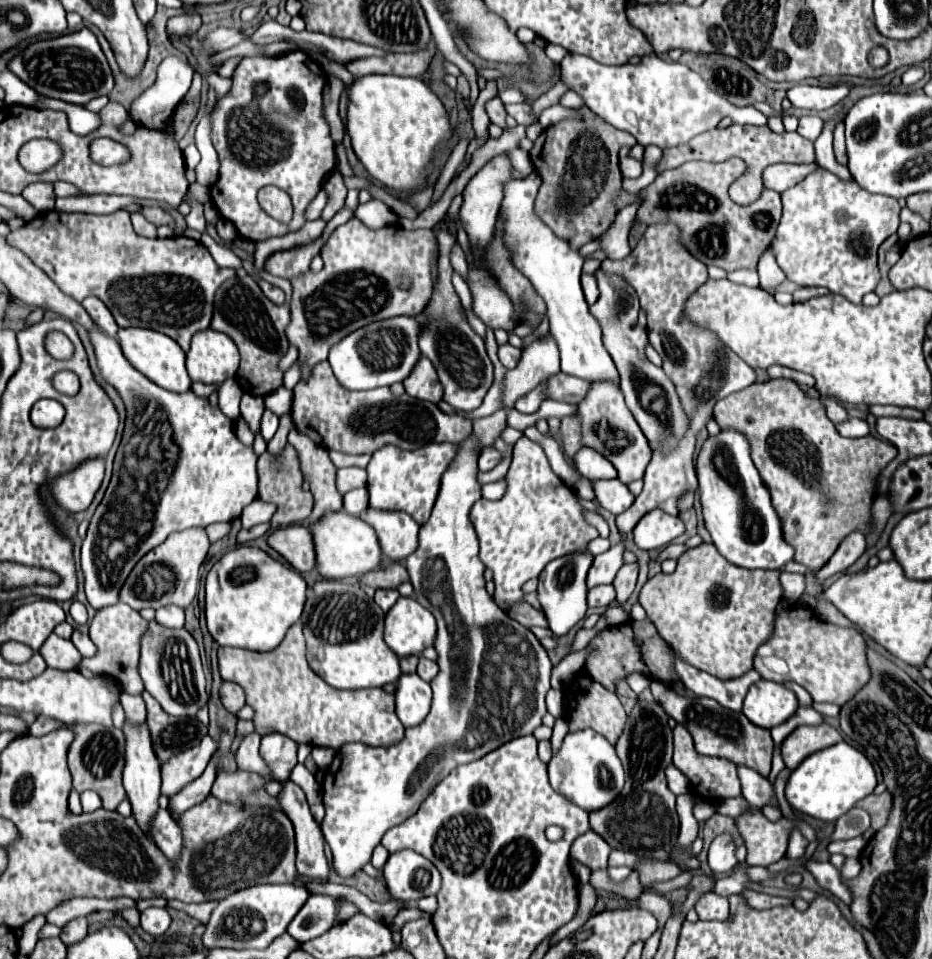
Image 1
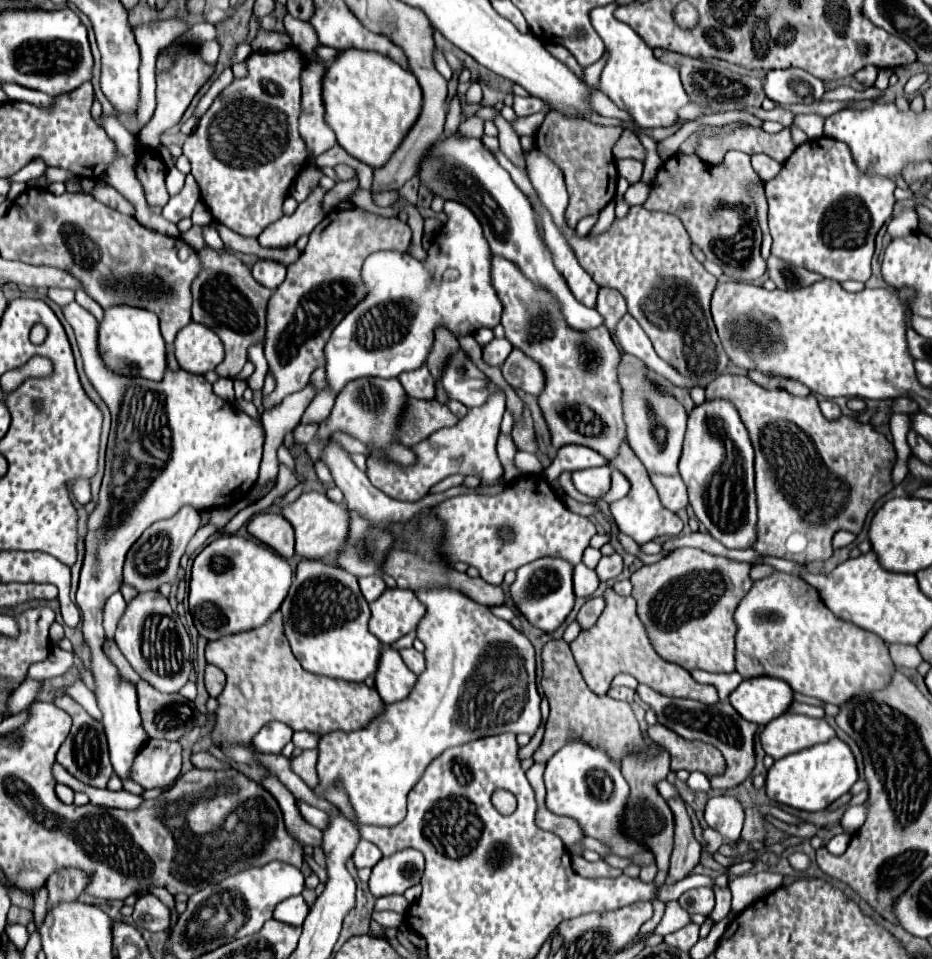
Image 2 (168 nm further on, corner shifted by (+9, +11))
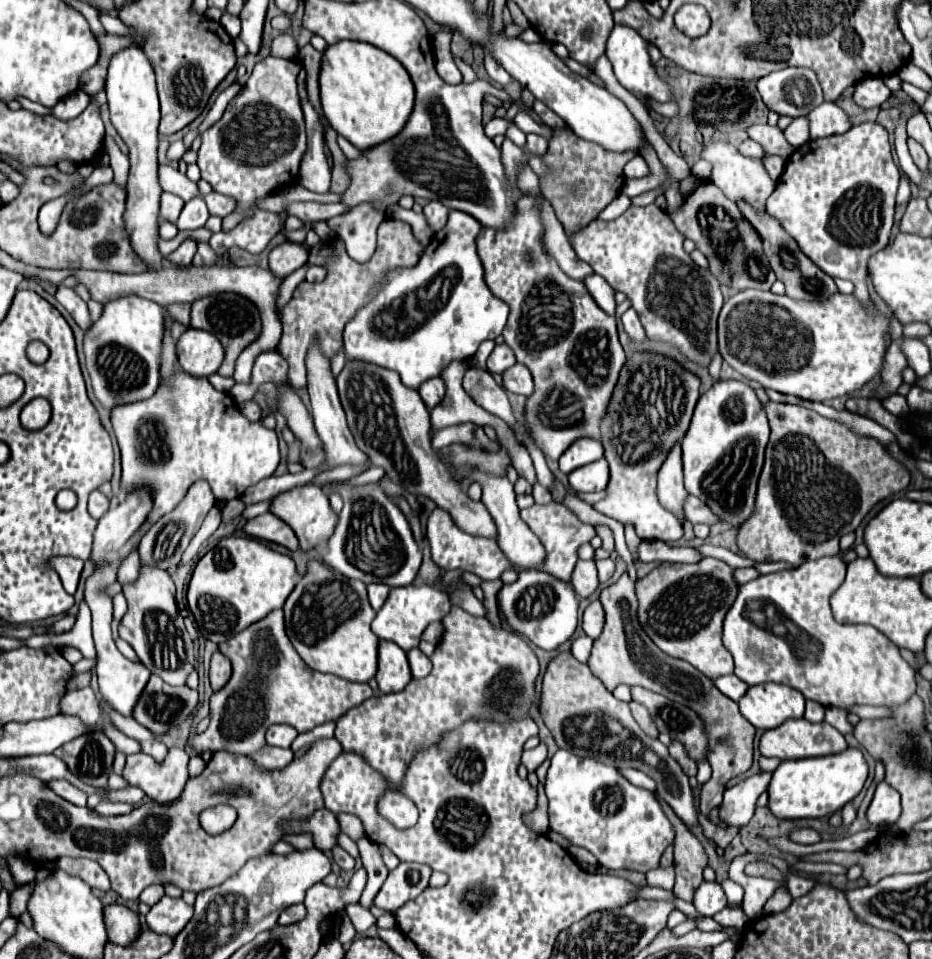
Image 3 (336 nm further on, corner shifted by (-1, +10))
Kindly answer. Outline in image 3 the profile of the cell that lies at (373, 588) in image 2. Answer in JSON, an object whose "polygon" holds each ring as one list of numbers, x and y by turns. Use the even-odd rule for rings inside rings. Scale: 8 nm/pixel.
{"polygon":[[371,583,367,585,367,593,369,593,369,603,375,611,379,611,389,595,389,587,383,585,383,583]]}

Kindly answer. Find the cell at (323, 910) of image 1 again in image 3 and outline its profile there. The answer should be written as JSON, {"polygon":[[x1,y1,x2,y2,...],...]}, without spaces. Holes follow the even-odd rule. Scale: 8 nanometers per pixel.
{"polygon":[[299,903,299,905,291,905,291,907,287,907,281,915,279,915,279,925,291,925,291,923,297,923,297,921,301,921,303,917,307,915,307,911,305,911,305,905,303,903]]}

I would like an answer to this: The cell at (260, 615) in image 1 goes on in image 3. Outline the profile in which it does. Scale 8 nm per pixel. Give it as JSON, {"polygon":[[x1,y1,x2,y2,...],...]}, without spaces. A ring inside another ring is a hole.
{"polygon":[[221,539,199,559,187,589,187,605,199,633,213,643,223,643,273,609,281,609,295,587,295,575,295,563,289,555,273,551,257,539]]}

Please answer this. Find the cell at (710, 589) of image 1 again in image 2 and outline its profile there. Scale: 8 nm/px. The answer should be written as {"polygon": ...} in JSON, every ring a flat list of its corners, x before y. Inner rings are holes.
{"polygon":[[679,548,667,554,663,560,639,568,631,576,633,598,637,600,637,614,645,624,651,644,657,654,669,662,683,666,685,670,709,670,709,672,733,672,735,670,735,634,737,624,733,612,739,600,749,592,753,580,749,576,751,564,729,560,723,556,713,556,699,548]]}

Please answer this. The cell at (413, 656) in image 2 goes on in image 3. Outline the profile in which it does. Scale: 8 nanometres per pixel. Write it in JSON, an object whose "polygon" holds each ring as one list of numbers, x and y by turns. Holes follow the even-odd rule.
{"polygon":[[411,649,407,653,409,657,409,667,411,667,411,675,413,679,423,679,431,673,431,661,427,655,423,655,420,649]]}

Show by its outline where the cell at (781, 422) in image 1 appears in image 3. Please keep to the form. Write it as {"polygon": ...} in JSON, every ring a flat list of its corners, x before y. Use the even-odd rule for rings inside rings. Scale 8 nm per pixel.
{"polygon":[[765,403,771,425,771,439,765,451,765,465,757,485,755,509,737,529,737,547,751,561,785,561,793,567,811,559,839,553,839,539,859,527,863,517,881,499,895,495,909,485,907,469,897,463,889,451,875,439,859,437,845,425,825,419,815,411,799,405]]}

